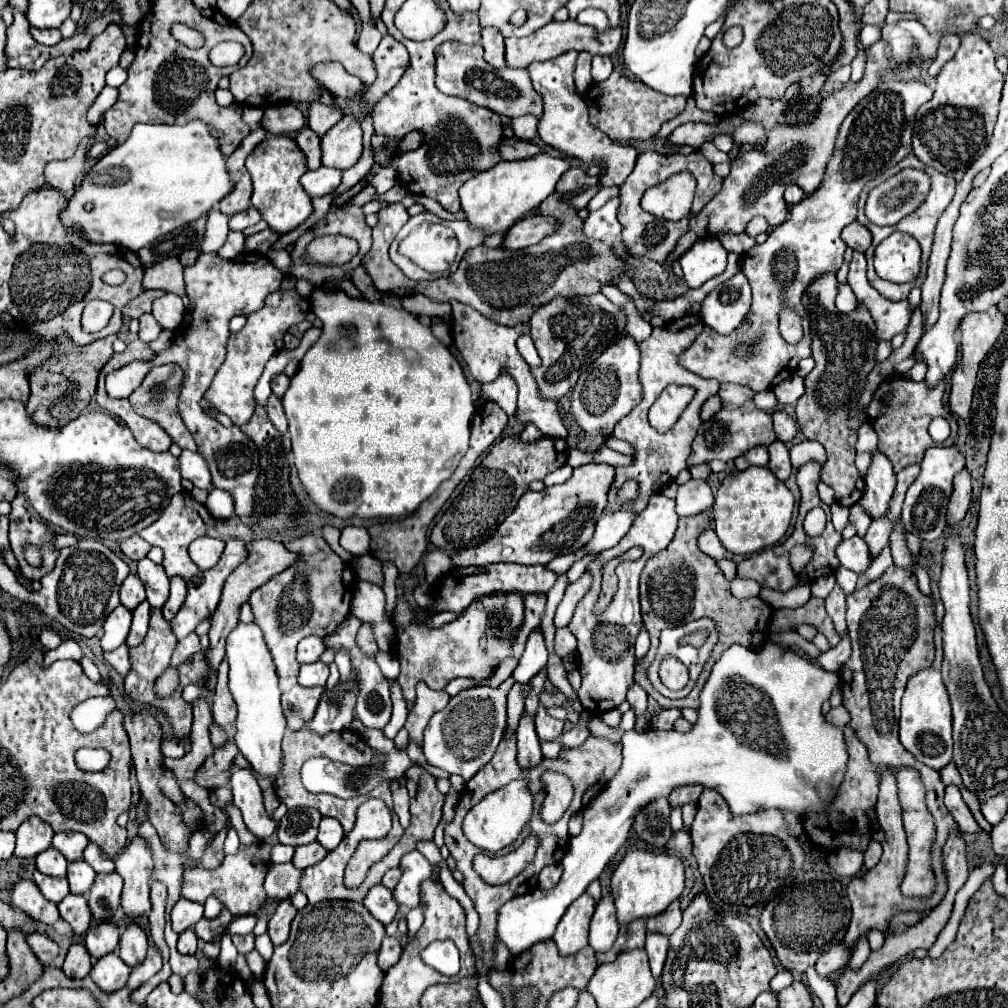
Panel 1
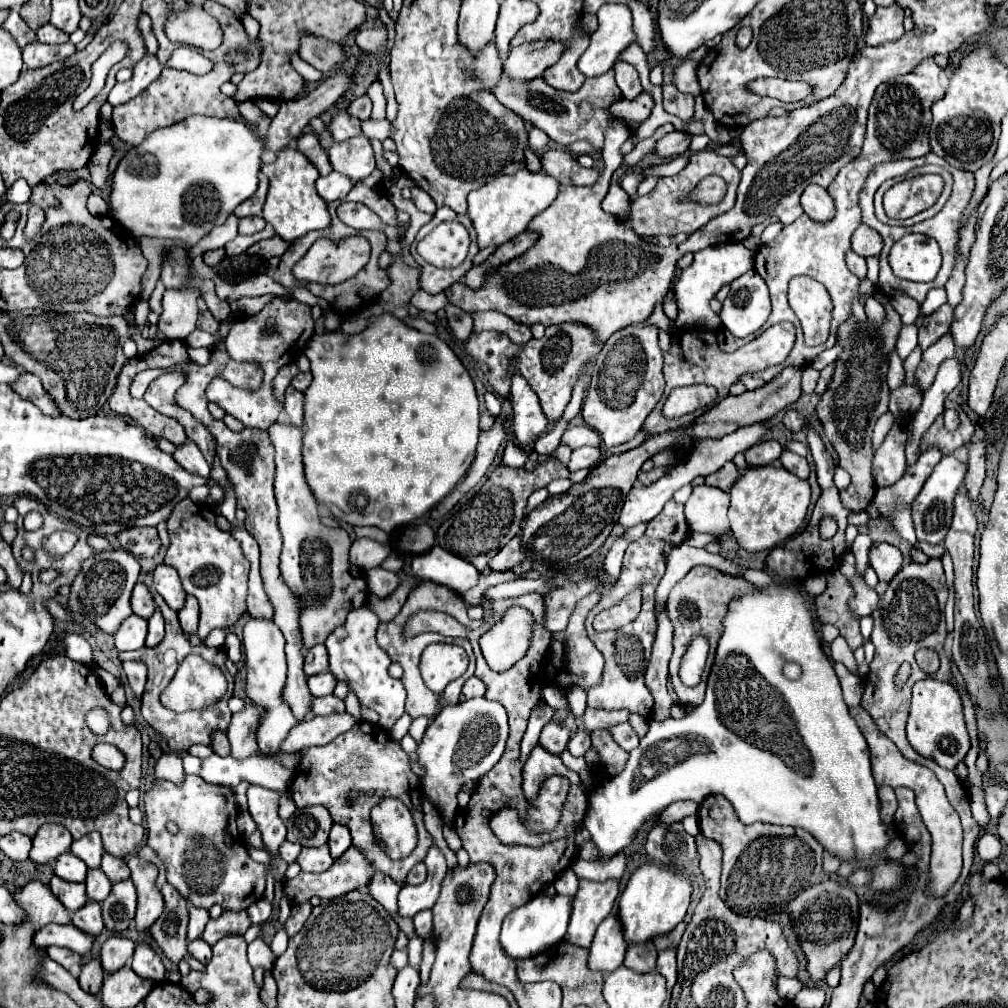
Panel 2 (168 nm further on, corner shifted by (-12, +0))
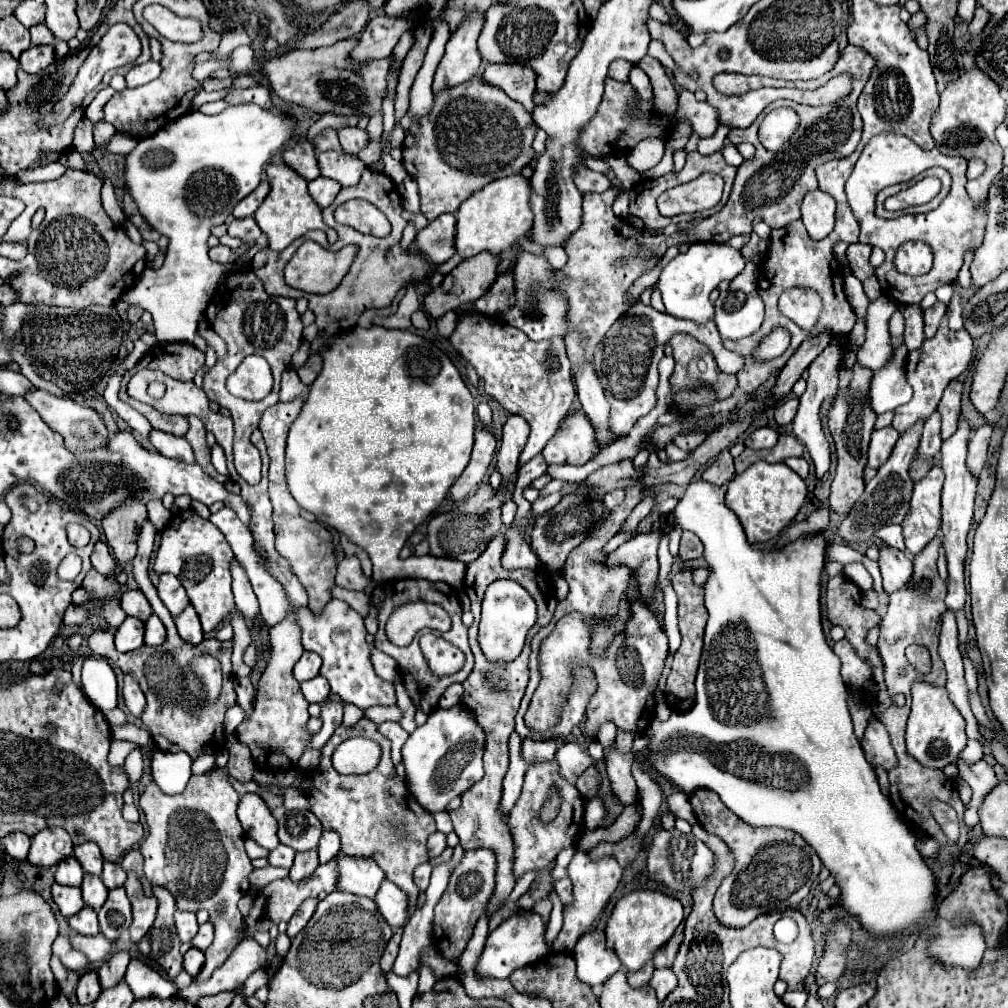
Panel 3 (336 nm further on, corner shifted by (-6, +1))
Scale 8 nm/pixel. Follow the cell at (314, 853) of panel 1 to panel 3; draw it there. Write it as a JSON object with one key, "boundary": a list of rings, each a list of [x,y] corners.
{"boundary":[[[313,850],[313,852],[297,852],[295,854],[295,864],[293,864],[291,872],[289,872],[289,878],[291,880],[303,880],[303,878],[311,876],[317,866],[319,866],[317,850]]]}

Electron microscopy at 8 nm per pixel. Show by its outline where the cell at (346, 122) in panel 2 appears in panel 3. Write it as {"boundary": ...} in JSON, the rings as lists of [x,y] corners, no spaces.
{"boundary":[[[343,128],[339,130],[339,142],[343,146],[345,152],[349,154],[357,154],[359,150],[363,150],[367,146],[367,132],[361,128]]]}

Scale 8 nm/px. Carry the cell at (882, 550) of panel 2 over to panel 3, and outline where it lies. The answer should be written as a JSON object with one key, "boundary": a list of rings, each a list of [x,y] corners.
{"boundary":[[[881,548],[879,554],[879,568],[883,574],[883,588],[885,592],[897,592],[907,588],[913,576],[913,562],[911,556],[897,548]]]}

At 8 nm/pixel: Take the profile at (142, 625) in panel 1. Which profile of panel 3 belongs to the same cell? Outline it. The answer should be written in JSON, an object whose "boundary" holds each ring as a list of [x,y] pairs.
{"boundary":[[[151,614],[151,618],[145,622],[145,644],[159,646],[165,642],[165,638],[167,638],[167,630],[163,622],[155,614]]]}

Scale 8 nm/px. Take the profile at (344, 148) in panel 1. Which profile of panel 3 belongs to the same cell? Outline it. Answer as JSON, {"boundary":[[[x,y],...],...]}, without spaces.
{"boundary":[[[335,150],[319,152],[317,160],[319,160],[321,176],[333,178],[341,186],[355,186],[361,178],[363,168],[365,168],[365,164],[357,156],[335,152]]]}

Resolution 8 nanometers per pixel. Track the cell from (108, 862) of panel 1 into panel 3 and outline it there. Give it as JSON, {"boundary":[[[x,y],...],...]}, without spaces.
{"boundary":[[[105,862],[101,880],[103,880],[103,884],[105,884],[109,890],[111,890],[111,888],[119,888],[119,886],[125,884],[127,872],[125,872],[117,862]]]}

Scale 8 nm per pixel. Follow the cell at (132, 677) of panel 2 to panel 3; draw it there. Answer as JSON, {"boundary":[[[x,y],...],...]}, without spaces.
{"boundary":[[[125,676],[123,698],[125,698],[125,704],[127,704],[129,712],[131,712],[135,718],[141,718],[141,714],[143,714],[143,710],[145,710],[145,696],[143,696],[139,684],[137,684],[135,680],[131,680],[129,676]]]}

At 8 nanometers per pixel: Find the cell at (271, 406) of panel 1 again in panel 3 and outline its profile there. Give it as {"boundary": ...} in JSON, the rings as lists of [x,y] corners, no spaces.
{"boundary":[[[287,368],[283,372],[283,382],[281,382],[281,400],[289,402],[299,394],[307,394],[307,386],[299,380],[295,368]]]}

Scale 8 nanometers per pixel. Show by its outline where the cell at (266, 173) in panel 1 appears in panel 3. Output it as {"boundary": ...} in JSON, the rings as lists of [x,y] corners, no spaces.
{"boundary":[[[269,164],[269,168],[265,172],[267,172],[269,182],[271,182],[271,192],[263,200],[263,204],[257,208],[255,220],[257,220],[259,228],[267,234],[269,248],[273,252],[281,252],[293,240],[301,238],[309,230],[323,230],[327,234],[329,244],[335,244],[337,242],[337,232],[323,222],[321,208],[313,202],[313,198],[307,192],[307,182],[301,176],[297,176],[293,170],[289,170],[287,164]]]}

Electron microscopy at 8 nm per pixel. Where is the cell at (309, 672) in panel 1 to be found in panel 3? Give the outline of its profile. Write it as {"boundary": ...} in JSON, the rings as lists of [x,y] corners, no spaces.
{"boundary":[[[315,676],[313,680],[309,680],[309,682],[303,682],[301,684],[301,690],[303,690],[303,694],[305,694],[305,698],[307,698],[307,702],[325,702],[327,700],[327,696],[329,696],[329,684],[325,684],[325,678],[323,676]]]}

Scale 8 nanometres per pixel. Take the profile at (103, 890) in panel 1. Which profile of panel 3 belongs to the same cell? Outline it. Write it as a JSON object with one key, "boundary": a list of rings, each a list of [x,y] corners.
{"boundary":[[[125,888],[109,890],[109,898],[103,904],[99,914],[101,934],[109,940],[117,940],[131,926],[131,904],[125,894]]]}

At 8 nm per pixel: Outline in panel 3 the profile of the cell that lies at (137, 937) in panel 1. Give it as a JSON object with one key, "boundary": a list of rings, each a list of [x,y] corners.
{"boundary":[[[131,960],[129,962],[125,982],[129,984],[135,1000],[143,1000],[143,998],[165,1000],[165,998],[177,996],[175,984],[171,980],[163,978],[159,972],[145,966],[141,960]]]}

